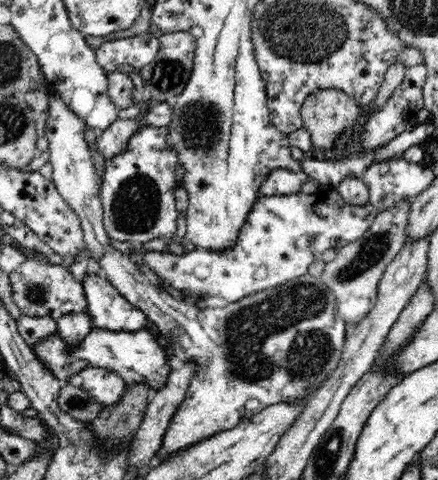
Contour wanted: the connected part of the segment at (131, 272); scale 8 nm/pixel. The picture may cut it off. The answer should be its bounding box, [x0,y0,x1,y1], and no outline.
[44,90,347,464]

